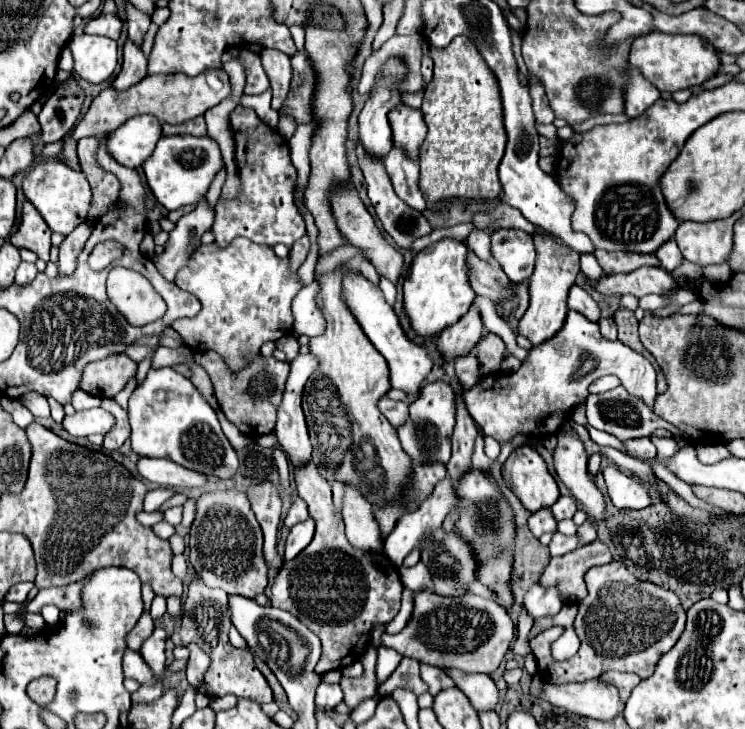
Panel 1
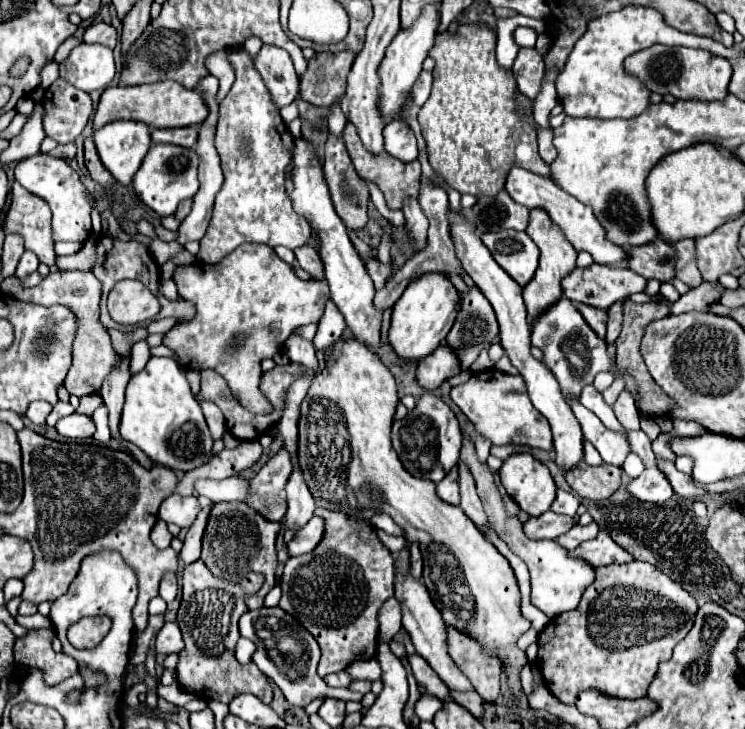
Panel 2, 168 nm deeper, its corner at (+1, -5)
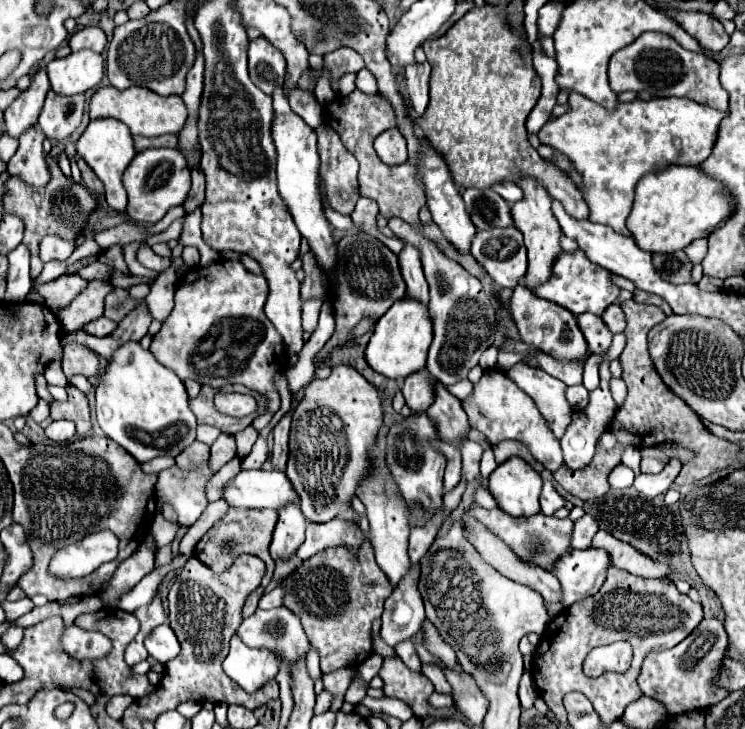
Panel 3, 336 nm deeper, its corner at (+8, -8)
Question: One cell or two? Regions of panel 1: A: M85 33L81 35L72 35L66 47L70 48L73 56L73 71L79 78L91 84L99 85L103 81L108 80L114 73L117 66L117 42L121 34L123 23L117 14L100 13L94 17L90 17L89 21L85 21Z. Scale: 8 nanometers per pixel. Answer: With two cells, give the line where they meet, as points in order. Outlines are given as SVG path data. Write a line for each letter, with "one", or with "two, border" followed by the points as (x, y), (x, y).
A: two, border (85, 33), (111, 37), (115, 41)

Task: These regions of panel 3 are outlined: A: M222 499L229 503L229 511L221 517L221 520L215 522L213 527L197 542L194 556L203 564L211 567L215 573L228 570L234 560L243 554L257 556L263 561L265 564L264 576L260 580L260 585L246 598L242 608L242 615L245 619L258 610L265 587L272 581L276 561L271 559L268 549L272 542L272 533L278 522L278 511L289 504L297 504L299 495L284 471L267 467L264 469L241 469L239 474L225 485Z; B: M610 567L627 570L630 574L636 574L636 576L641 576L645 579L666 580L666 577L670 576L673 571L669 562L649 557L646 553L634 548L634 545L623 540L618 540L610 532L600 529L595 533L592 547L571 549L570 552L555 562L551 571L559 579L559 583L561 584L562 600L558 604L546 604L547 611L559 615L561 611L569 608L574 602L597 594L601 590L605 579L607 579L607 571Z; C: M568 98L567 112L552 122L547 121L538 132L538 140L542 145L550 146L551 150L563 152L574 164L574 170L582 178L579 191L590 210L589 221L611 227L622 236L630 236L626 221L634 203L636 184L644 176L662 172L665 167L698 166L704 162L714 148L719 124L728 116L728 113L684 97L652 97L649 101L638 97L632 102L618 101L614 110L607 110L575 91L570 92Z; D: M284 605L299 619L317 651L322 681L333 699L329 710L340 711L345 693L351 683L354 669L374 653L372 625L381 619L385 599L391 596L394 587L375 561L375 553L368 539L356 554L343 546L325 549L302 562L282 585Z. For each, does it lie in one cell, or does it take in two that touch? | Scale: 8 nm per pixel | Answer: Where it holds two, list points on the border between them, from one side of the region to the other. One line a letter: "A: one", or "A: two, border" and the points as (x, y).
A: two, border (230, 507), (270, 508), (277, 511)
B: two, border (592, 547), (604, 548), (610, 555), (612, 566)
C: one
D: two, border (353, 669), (351, 667), (339, 667), (322, 675)

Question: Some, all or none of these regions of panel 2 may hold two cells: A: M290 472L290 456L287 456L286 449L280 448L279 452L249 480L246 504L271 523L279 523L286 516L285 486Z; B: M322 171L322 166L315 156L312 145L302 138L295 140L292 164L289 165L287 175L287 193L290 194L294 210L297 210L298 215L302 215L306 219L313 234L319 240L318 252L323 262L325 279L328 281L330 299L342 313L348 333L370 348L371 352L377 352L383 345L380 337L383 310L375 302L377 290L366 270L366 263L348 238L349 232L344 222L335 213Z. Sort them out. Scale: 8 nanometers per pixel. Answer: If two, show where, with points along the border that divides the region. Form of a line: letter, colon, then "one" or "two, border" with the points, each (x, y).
A: one
B: one

